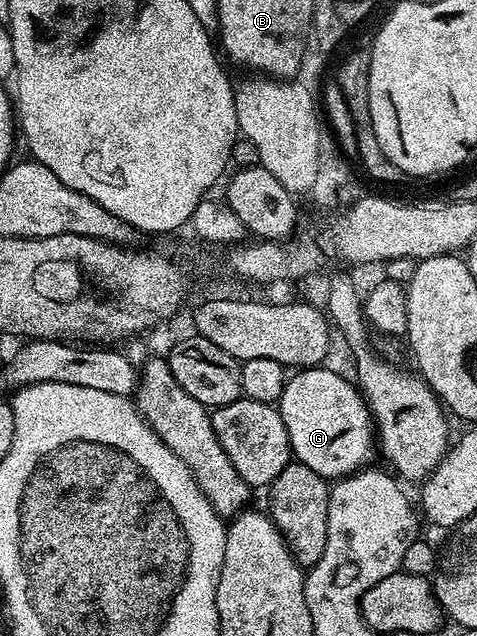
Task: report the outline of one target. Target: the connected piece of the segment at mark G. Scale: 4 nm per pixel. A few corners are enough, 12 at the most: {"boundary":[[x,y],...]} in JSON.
{"boundary":[[294,371],[279,411],[296,463],[336,482],[375,456],[361,389]]}

